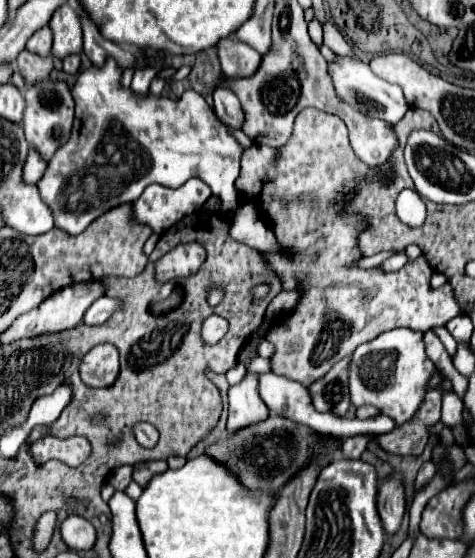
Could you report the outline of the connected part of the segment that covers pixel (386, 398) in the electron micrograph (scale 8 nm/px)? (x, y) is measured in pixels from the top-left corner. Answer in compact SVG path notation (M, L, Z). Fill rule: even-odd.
M392 329L380 337L360 345L348 365L348 389L352 405L372 405L384 415L392 415L398 425L408 421L416 413L424 399L424 385L432 375L434 363L424 353L422 333L412 329Z

